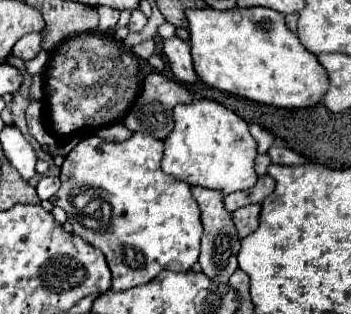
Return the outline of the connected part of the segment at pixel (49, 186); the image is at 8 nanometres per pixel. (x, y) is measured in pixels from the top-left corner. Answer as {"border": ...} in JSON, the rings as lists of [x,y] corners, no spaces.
{"border":[[[47,175],[47,177],[43,177],[43,179],[39,181],[39,185],[37,185],[37,195],[39,195],[41,199],[49,199],[57,189],[59,189],[59,177]]]}

